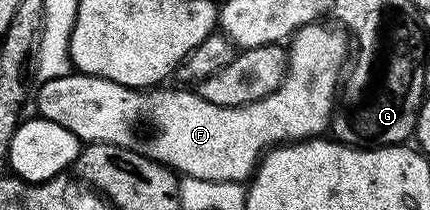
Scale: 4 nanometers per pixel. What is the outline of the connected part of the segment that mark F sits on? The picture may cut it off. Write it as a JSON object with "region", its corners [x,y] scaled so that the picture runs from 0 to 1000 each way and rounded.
{"region":[[[744,100],[723,105],[670,186],[658,381],[635,438],[572,505],[491,495],[440,419],[312,419],[267,400],[267,381],[163,343],[84,414],[84,538],[109,571],[128,571],[128,590],[147,590],[147,610],[156,610],[156,629],[174,629],[174,648],[186,657],[191,681],[247,676],[302,705],[321,690],[319,600],[347,581],[356,624],[349,629],[337,695],[333,690],[333,714],[363,771],[377,771],[395,810],[435,848],[567,871],[586,852],[612,738],[628,705],[647,686],[707,676],[753,643],[767,614],[779,471],[788,448],[788,395],[807,314],[807,262],[816,219],[814,205],[812,219],[802,205],[807,162],[800,138],[781,119],[747,119]]]}

